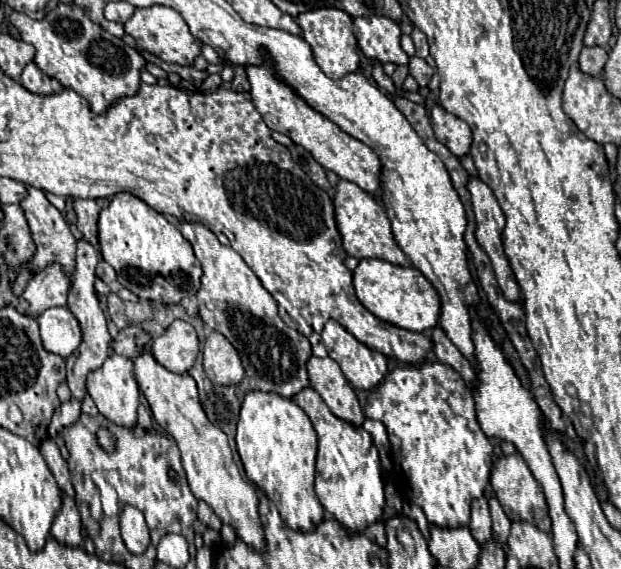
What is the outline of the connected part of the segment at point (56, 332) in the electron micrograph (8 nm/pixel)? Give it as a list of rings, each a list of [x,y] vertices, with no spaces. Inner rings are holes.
[[[68,307],[46,309],[38,317],[38,323],[42,345],[46,351],[66,359],[78,349],[82,341],[82,331],[76,317],[68,311]]]

